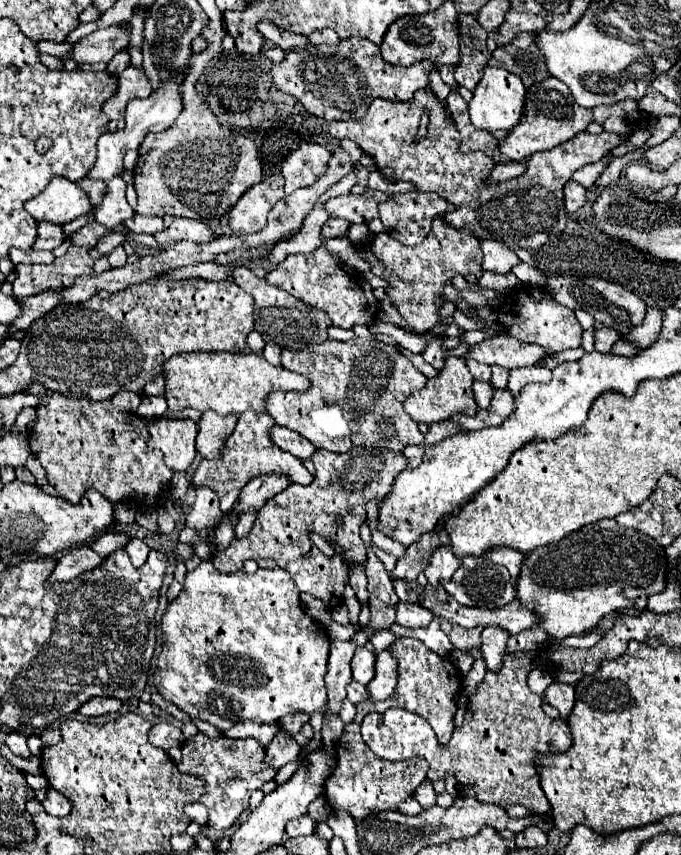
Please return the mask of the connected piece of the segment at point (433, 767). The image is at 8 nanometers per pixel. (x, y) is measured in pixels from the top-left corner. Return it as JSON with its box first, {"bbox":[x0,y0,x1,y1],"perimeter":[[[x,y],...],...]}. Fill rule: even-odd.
{"bbox":[362,652,572,812],"perimeter":[[[516,652],[506,656],[500,672],[488,672],[478,692],[470,698],[462,730],[456,730],[448,744],[438,742],[432,726],[422,716],[402,708],[370,712],[362,722],[362,738],[368,748],[384,760],[426,758],[430,764],[428,778],[432,782],[452,772],[462,796],[474,796],[490,804],[522,804],[528,810],[550,812],[550,802],[540,786],[536,760],[540,756],[566,752],[572,746],[572,736],[566,720],[554,720],[542,712],[542,696],[534,694],[526,684],[526,674],[532,670],[532,664],[537,663],[542,669],[546,665],[546,658],[540,652]]]}

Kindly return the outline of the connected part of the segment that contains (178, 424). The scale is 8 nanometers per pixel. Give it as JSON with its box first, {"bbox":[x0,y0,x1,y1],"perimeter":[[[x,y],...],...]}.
{"bbox":[148,418,196,472],"perimeter":[[[158,418],[148,426],[150,448],[158,448],[164,454],[164,462],[170,470],[184,472],[194,462],[194,438],[196,422],[188,418]]]}

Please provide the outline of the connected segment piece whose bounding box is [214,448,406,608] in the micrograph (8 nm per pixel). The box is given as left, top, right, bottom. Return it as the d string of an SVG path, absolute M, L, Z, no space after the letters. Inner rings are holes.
M354 448L354 450L344 452L344 454L336 454L336 452L328 452L328 450L316 450L314 456L312 456L312 462L314 462L314 468L316 468L312 484L308 484L308 486L290 484L280 494L276 494L272 500L268 500L264 504L264 508L260 508L258 518L254 520L250 534L240 538L240 540L232 540L232 544L224 552L214 556L214 568L222 574L236 574L236 572L242 570L246 560L272 558L272 560L276 560L276 564L282 570L286 570L292 576L292 580L300 588L300 592L308 592L308 594L320 598L326 608L336 608L336 606L342 604L344 588L346 588L346 582L350 580L352 568L366 566L366 546L360 538L360 526L366 520L366 502L368 500L382 500L388 494L394 478L404 470L406 460L404 460L402 454L396 456L394 452L388 452L388 450L368 452L366 448ZM308 532L318 532L324 540L338 544L342 548L342 552L334 552L334 556L328 558L310 540Z

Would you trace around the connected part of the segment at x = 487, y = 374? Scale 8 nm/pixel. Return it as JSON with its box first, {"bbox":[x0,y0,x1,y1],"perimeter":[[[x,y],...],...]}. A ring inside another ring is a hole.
{"bbox":[466,358,492,382],"perimeter":[[[468,358],[468,360],[466,360],[466,366],[470,368],[470,372],[472,372],[472,376],[474,376],[476,380],[484,380],[484,382],[488,382],[488,380],[492,378],[490,366],[486,366],[486,364],[482,364],[482,362],[476,362],[476,360]]]}

